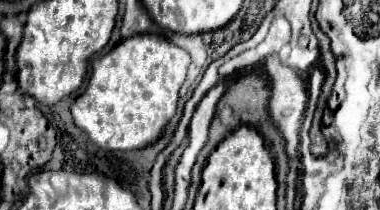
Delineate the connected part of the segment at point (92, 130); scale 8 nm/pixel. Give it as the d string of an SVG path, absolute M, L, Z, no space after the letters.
M137 34L117 44L105 56L93 60L91 66L93 66L93 74L89 78L89 84L85 92L77 96L71 106L71 116L77 128L87 132L89 140L103 150L137 150L153 144L175 114L179 88L185 82L189 68L189 54L183 48L169 42L165 36Z

